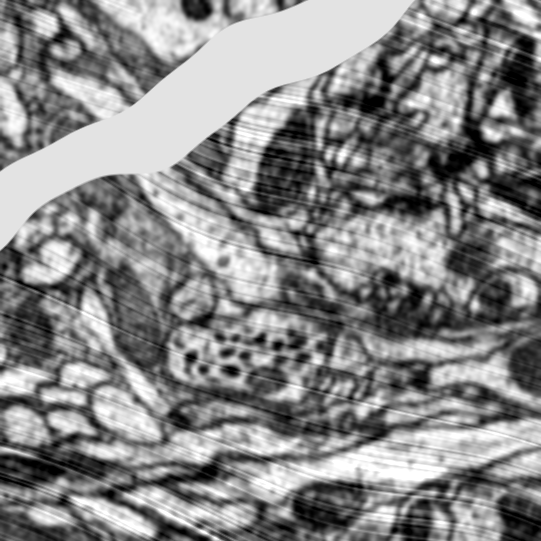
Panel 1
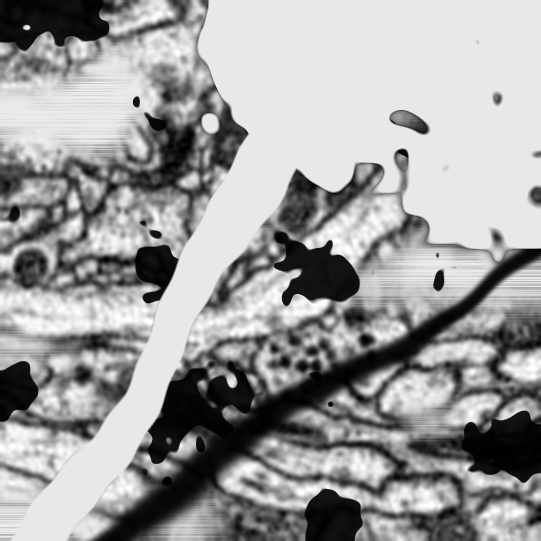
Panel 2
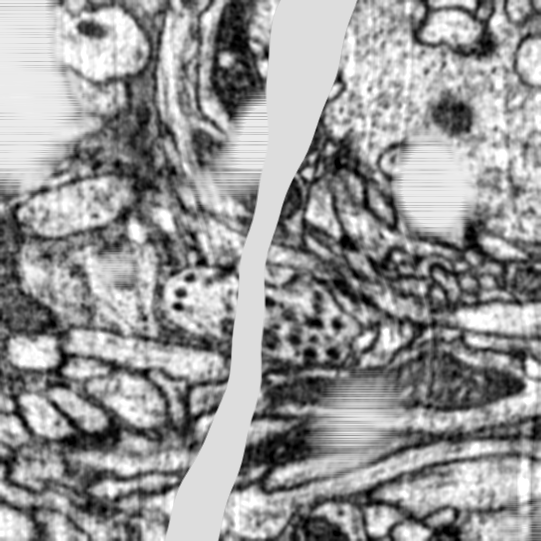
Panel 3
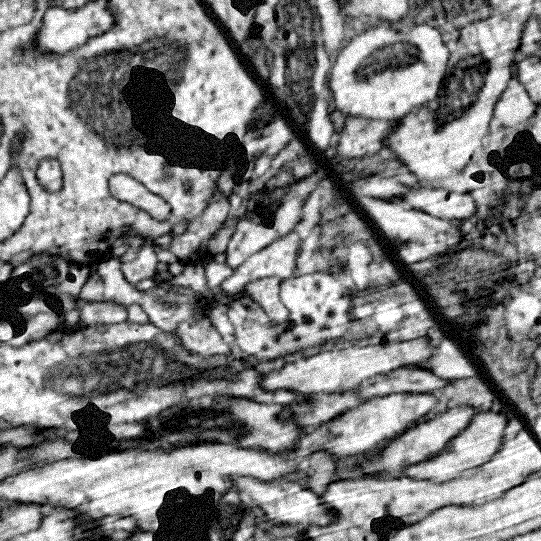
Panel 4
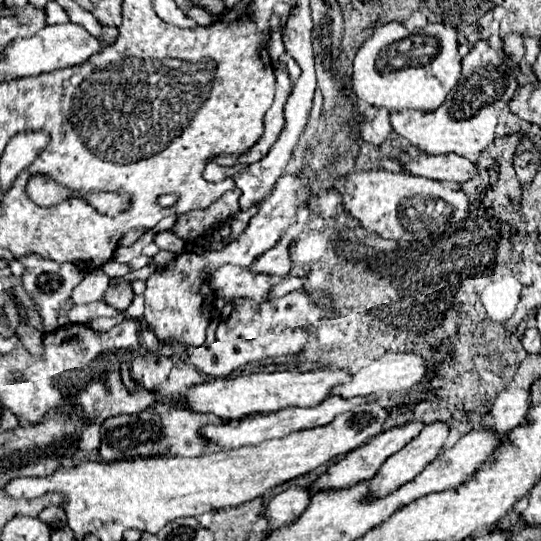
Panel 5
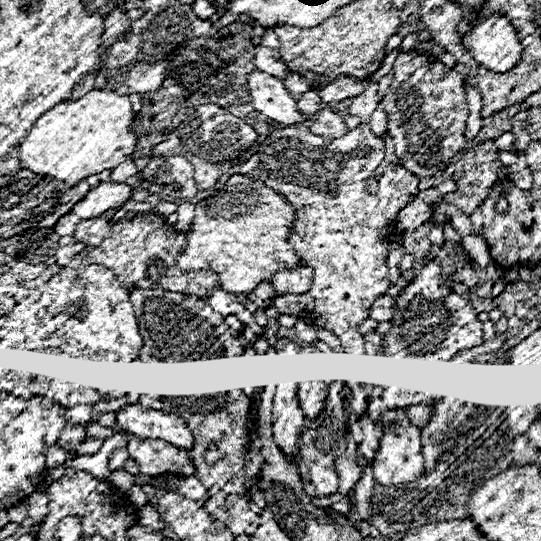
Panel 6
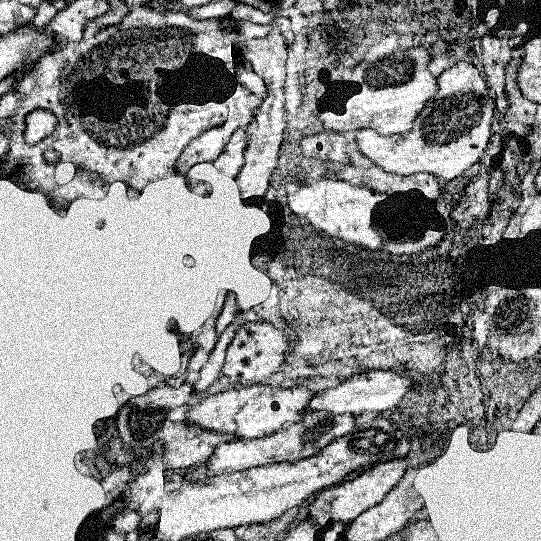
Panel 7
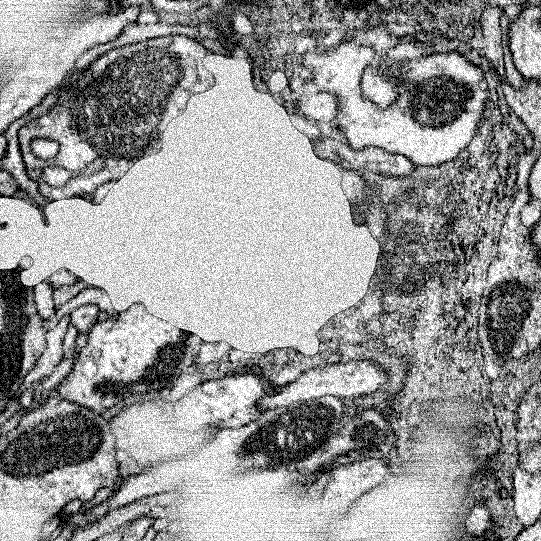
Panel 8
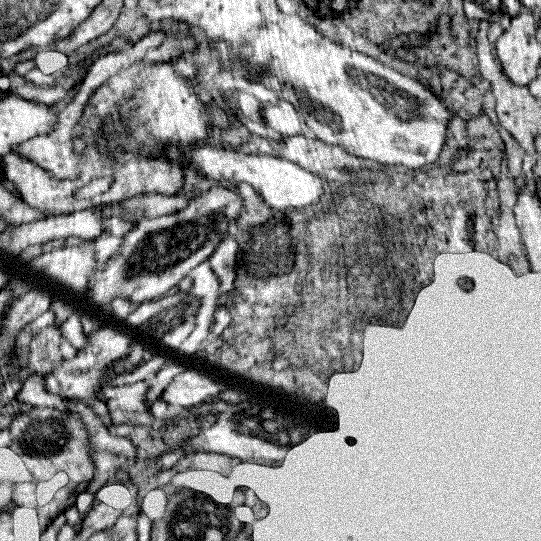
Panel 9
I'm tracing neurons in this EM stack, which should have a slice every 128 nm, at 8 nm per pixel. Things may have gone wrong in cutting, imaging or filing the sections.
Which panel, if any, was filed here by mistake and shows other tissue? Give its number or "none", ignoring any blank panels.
6

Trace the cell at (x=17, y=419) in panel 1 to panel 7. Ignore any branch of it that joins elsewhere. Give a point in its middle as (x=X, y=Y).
(x=398, y=507)

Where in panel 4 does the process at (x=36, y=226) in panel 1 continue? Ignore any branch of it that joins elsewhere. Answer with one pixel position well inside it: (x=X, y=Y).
(x=438, y=203)

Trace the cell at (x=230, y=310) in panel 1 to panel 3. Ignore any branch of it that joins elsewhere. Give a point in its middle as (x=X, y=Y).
(x=272, y=275)

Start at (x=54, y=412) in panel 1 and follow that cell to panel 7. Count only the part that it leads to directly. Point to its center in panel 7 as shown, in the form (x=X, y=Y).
(x=343, y=503)

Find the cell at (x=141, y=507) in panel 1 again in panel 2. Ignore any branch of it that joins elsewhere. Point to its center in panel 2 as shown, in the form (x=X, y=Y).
(x=366, y=465)

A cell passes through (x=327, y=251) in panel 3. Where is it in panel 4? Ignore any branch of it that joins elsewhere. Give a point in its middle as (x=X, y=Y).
(x=215, y=273)

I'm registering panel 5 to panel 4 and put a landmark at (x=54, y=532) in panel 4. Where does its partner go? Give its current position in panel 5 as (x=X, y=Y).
(x=41, y=535)

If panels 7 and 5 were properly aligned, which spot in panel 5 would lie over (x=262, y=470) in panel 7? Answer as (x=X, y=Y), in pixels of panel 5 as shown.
(x=227, y=459)

